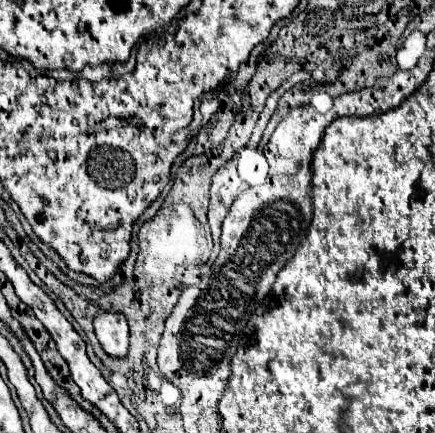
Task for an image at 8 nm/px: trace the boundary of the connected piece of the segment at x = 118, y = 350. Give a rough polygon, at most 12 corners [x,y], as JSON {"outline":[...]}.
{"outline":[[99,312],[93,324],[113,358],[129,350],[129,326],[119,312]]}

